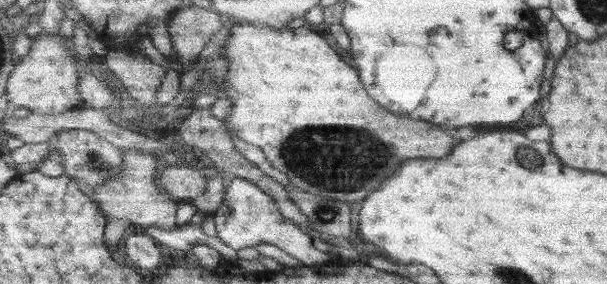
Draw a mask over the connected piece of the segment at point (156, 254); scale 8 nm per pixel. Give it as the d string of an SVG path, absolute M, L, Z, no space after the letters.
M134 232L127 240L126 253L137 268L159 268L163 262L163 247L151 236Z

